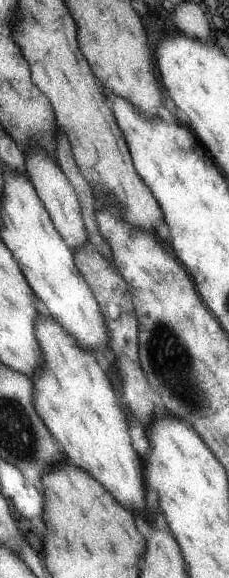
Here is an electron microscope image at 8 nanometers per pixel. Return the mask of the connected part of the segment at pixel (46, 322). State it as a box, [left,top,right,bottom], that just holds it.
[30,313,145,512]

